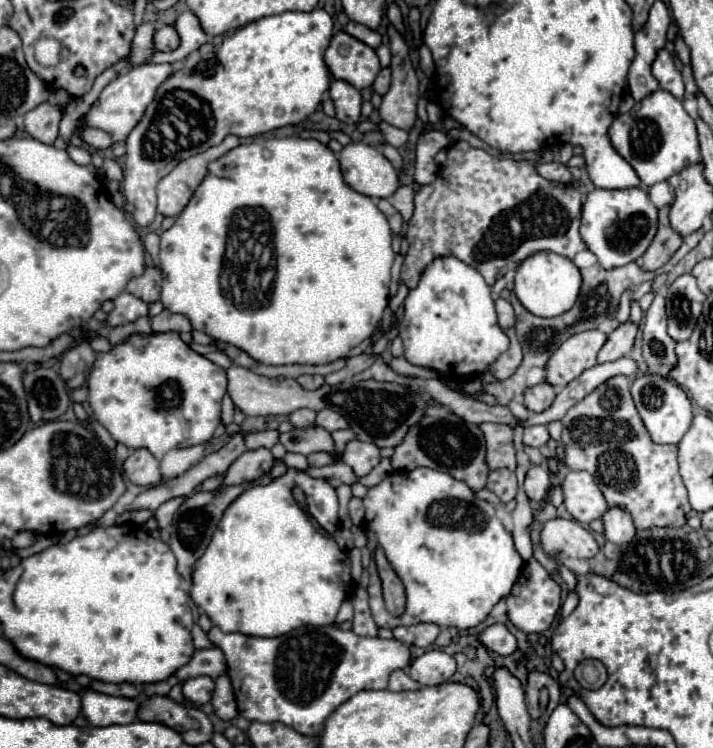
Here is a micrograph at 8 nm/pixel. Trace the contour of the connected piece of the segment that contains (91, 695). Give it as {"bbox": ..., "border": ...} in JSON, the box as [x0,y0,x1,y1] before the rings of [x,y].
{"bbox":[81,690,137,726],"border":[[[95,690],[81,692],[83,716],[91,726],[111,726],[111,724],[131,724],[137,720],[137,700],[107,696]]]}

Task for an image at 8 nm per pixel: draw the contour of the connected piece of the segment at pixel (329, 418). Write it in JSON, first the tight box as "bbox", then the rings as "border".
{"bbox":[317,410,347,432],"border":[[[319,410],[317,412],[317,426],[329,430],[329,432],[335,432],[335,430],[343,430],[347,428],[347,420],[343,416],[339,416],[337,412],[331,412],[331,410]]]}

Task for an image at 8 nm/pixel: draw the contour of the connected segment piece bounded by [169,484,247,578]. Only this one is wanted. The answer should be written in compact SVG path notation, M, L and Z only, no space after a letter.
M247 484L233 486L233 488L221 488L217 492L195 492L193 496L185 498L185 502L181 504L181 508L175 514L173 524L169 526L169 532L171 532L169 546L171 546L171 550L177 558L177 570L179 570L181 576L185 576L185 578L191 576L191 568L199 560L199 556L205 552L205 548L207 548L207 544L209 544L209 540L215 532L215 526L217 526L219 518L223 516L225 508L229 506L231 500L235 500L243 492L245 486Z

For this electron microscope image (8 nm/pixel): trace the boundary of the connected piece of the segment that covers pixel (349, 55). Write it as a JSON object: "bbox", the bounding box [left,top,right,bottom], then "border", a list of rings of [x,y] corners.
{"bbox":[325,32,381,90],"border":[[[345,32],[333,36],[325,52],[325,62],[333,78],[345,80],[357,90],[369,88],[381,70],[375,50]]]}

